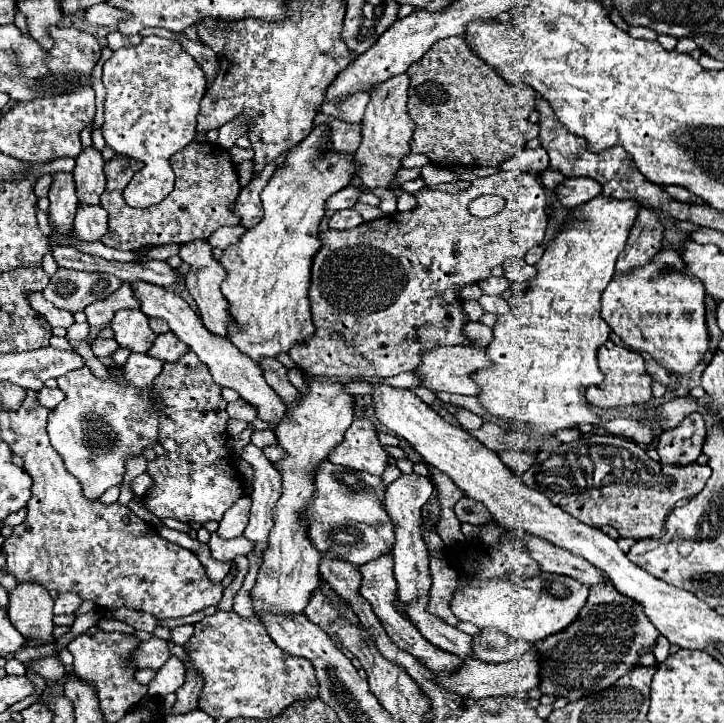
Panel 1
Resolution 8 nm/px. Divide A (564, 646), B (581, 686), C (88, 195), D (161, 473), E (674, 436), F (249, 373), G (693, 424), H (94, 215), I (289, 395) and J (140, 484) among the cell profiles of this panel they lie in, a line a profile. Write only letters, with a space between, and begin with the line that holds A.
A B
C
D
E G
F
H
I
J

